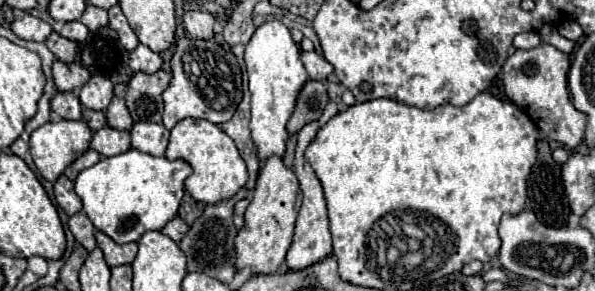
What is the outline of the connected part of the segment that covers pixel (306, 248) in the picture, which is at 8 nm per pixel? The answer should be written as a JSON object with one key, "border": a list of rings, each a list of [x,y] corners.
{"border":[[[329,102],[323,110],[323,114],[319,116],[319,120],[315,122],[309,122],[305,124],[301,130],[299,130],[299,138],[297,138],[297,150],[295,150],[295,164],[293,164],[293,172],[299,180],[299,186],[301,186],[301,192],[303,192],[303,204],[301,204],[301,210],[297,214],[297,224],[295,224],[295,236],[293,236],[293,242],[291,242],[291,248],[287,252],[287,268],[289,270],[303,270],[303,268],[309,268],[317,262],[321,262],[323,258],[327,258],[331,254],[331,234],[329,234],[329,220],[327,220],[327,206],[325,206],[325,196],[323,196],[323,188],[321,188],[321,182],[317,180],[313,168],[309,166],[309,162],[303,158],[303,152],[305,148],[311,144],[311,140],[315,138],[315,132],[327,124],[327,120],[331,120],[331,116],[335,116],[339,112],[337,104],[335,102]]]}

